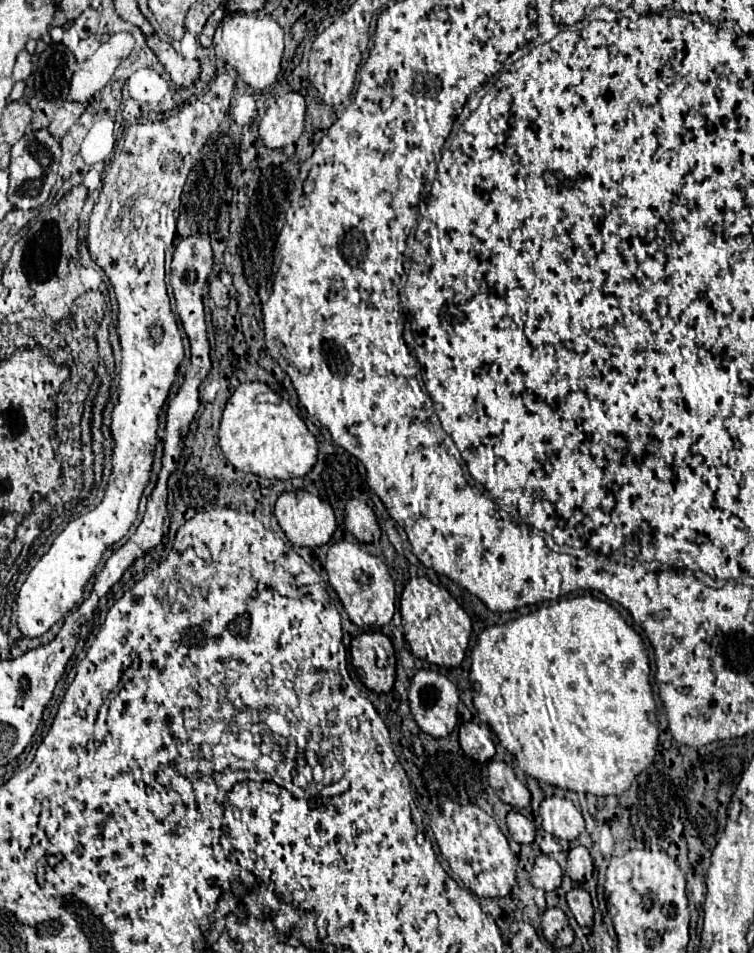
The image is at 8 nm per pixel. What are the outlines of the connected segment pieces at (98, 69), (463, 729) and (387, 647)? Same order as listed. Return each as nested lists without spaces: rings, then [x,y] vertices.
[[[128,32],[112,34],[108,42],[104,42],[88,60],[78,64],[72,82],[70,82],[70,98],[74,102],[88,102],[96,92],[100,92],[114,70],[122,62],[122,56],[128,56],[134,48],[134,38]]]
[[[472,722],[460,726],[460,746],[466,756],[478,762],[490,762],[496,756],[490,730]]]
[[[364,632],[350,644],[352,664],[362,670],[364,686],[374,692],[390,692],[396,680],[396,654],[382,632]]]

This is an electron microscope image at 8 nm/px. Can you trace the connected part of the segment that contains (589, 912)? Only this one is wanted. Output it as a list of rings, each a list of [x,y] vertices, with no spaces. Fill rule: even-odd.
[[[572,888],[568,894],[566,894],[566,900],[568,900],[568,906],[576,918],[576,922],[582,926],[582,928],[590,928],[594,924],[592,916],[594,916],[594,910],[592,910],[592,902],[590,902],[590,894],[582,888]]]

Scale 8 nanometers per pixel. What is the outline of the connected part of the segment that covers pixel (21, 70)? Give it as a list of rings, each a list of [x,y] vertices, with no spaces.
[[[22,50],[16,58],[16,66],[14,66],[14,74],[12,74],[12,80],[26,80],[32,72],[32,62],[30,62],[30,54],[26,50]]]

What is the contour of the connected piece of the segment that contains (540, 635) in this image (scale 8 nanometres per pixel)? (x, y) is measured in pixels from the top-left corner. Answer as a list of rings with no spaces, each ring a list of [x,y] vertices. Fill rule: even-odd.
[[[580,594],[574,598],[562,597],[550,602],[548,606],[531,611],[530,614],[521,615],[508,624],[490,626],[477,637],[476,644],[470,652],[470,660],[472,662],[470,662],[469,680],[474,686],[473,704],[478,710],[478,716],[482,722],[490,724],[500,744],[510,754],[516,756],[518,766],[526,776],[532,776],[540,782],[572,792],[584,792],[594,796],[620,796],[624,790],[630,788],[634,778],[654,762],[658,748],[658,720],[656,720],[656,702],[650,686],[648,652],[641,636],[608,602],[592,598],[590,594]]]

